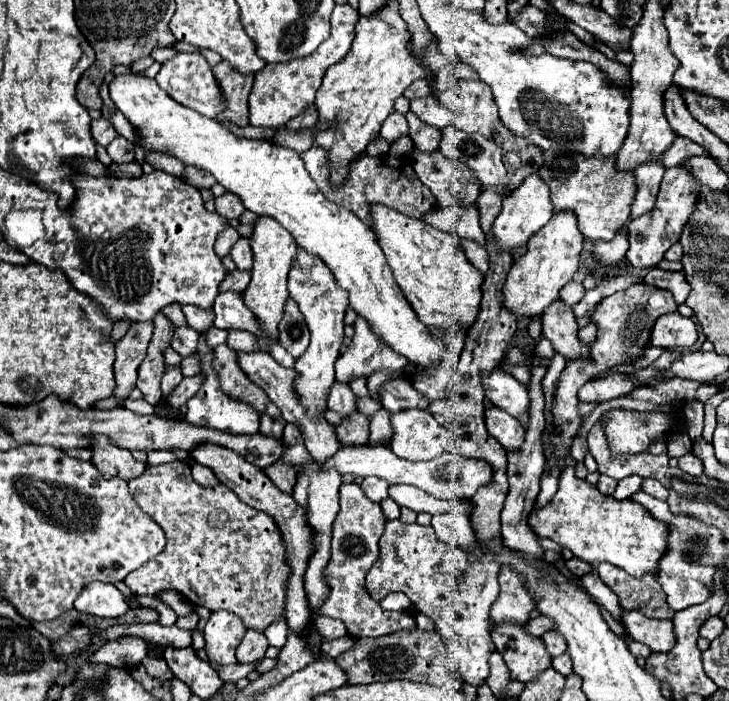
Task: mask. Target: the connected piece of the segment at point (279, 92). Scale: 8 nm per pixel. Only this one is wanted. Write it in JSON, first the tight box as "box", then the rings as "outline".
{"box":[249,5,359,128],"outline":[[[335,5],[331,13],[331,37],[325,39],[311,55],[293,59],[289,63],[267,63],[255,73],[255,83],[249,95],[249,123],[257,127],[282,128],[289,119],[301,115],[305,107],[313,105],[315,93],[321,85],[323,73],[329,65],[341,61],[355,39],[355,23],[359,13],[351,5]]]}

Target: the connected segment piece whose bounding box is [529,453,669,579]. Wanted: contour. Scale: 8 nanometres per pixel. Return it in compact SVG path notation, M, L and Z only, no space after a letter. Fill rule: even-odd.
M567 453L555 497L543 509L529 515L529 527L535 529L539 537L549 537L561 547L571 549L575 557L587 563L607 561L637 579L647 573L657 575L659 561L667 551L667 523L653 519L653 515L649 515L649 511L639 503L631 499L619 501L611 495L603 495L585 479L575 477L575 463L577 461L571 457L571 453Z

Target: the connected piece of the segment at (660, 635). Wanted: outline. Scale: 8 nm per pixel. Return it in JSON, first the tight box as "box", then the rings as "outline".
{"box":[623,611,677,653],"outline":[[[625,611],[623,619],[625,619],[625,627],[627,627],[629,635],[635,641],[645,643],[651,651],[667,653],[667,651],[671,651],[673,643],[677,641],[671,621],[649,619],[639,611]]]}

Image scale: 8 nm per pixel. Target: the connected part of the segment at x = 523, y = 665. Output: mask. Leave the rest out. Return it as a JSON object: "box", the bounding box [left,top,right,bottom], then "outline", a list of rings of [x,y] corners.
{"box":[491,623,551,683],"outline":[[[505,623],[497,627],[491,637],[513,679],[531,683],[541,671],[551,667],[551,655],[541,639],[525,633],[521,623]]]}

